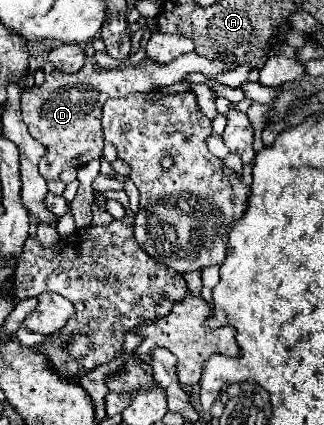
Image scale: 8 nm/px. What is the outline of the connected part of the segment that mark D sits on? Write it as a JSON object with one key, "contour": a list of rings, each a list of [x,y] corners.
{"contour":[[[194,51],[180,55],[170,65],[160,65],[152,59],[140,61],[140,65],[128,65],[112,71],[104,71],[94,59],[86,59],[84,69],[78,73],[52,71],[46,75],[40,87],[28,87],[22,93],[22,115],[30,129],[30,135],[40,141],[48,152],[40,160],[39,172],[45,180],[56,181],[64,169],[76,169],[102,155],[102,105],[112,97],[126,97],[132,93],[148,93],[156,87],[170,87],[180,83],[190,73],[202,73],[206,77],[218,77],[226,71],[236,69],[238,63],[226,63],[222,59],[200,57]]]}

